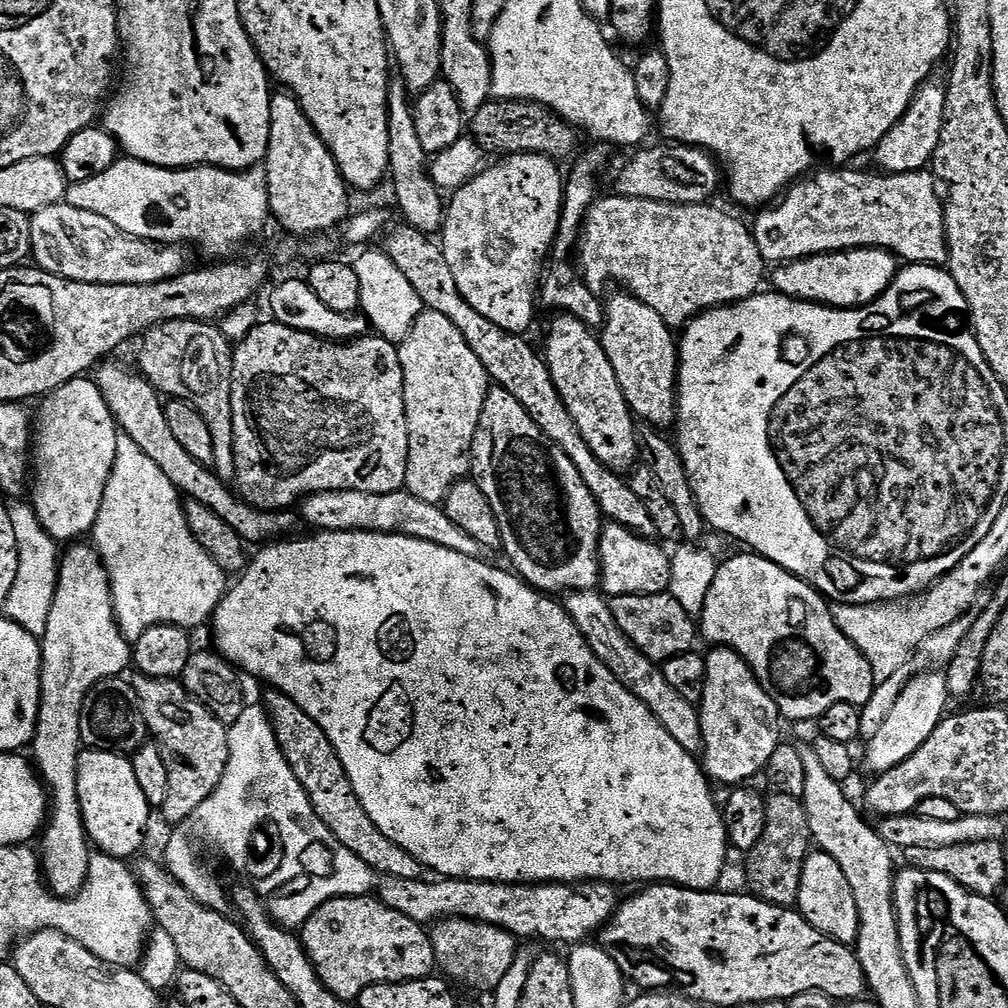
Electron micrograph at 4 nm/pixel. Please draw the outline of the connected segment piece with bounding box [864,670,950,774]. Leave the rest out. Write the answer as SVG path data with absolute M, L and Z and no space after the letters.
M926 671L914 676L902 690L902 698L898 698L894 710L890 710L886 722L882 722L878 734L874 734L867 741L865 766L872 774L881 774L904 762L930 738L930 734L933 734L949 711L948 702L950 702L948 682L939 671Z

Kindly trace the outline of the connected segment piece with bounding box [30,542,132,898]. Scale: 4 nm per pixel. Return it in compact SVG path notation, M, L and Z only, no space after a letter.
M76 542L73 547L59 557L56 593L53 605L46 622L46 630L42 637L42 655L40 658L40 713L36 716L36 733L30 745L31 759L34 767L50 793L51 812L42 832L44 852L42 851L42 875L54 896L67 898L75 896L84 884L88 873L88 857L90 844L87 832L84 831L84 820L80 816L78 802L78 758L82 751L80 743L80 719L82 706L86 702L86 694L98 686L103 680L115 680L125 675L124 671L132 664L132 644L122 638L120 628L116 625L112 587L108 581L108 572L95 547Z

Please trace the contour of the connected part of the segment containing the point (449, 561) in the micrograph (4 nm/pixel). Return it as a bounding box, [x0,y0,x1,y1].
[210,532,730,892]

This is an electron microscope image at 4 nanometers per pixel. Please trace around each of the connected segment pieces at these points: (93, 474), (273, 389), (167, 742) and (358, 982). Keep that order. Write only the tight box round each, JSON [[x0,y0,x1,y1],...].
[[32,376,119,541],[232,322,410,510],[131,675,230,826],[302,895,436,1001]]

